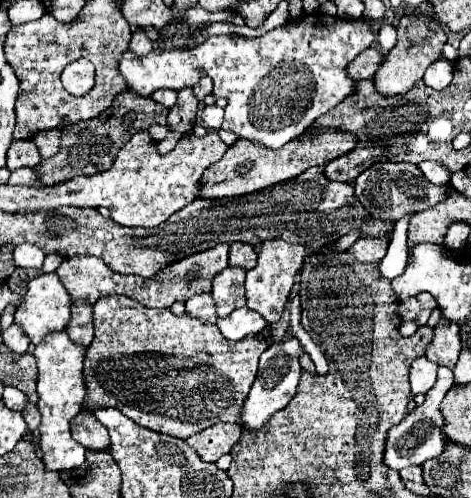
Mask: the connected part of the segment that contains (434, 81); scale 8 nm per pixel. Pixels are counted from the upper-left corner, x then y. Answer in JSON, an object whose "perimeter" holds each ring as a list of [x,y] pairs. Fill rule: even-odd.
{"perimeter":[[[438,59],[426,69],[423,81],[432,89],[444,89],[452,81],[452,65],[446,59]]]}

